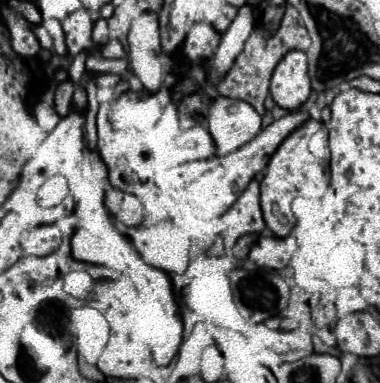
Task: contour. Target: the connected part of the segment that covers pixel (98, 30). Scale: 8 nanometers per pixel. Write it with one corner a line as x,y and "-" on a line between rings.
98,19
96,25
94,25
94,33
92,33
92,39
96,45
106,45
108,43
108,23
106,19

